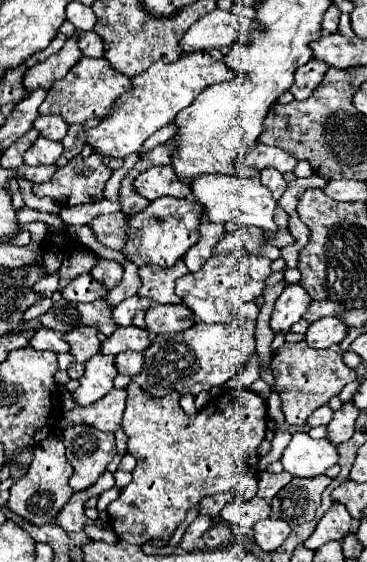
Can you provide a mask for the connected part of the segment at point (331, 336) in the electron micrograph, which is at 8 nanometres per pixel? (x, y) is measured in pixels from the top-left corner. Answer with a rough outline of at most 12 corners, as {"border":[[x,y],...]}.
{"border":[[324,317],[308,327],[304,341],[310,347],[338,345],[346,325]]}

